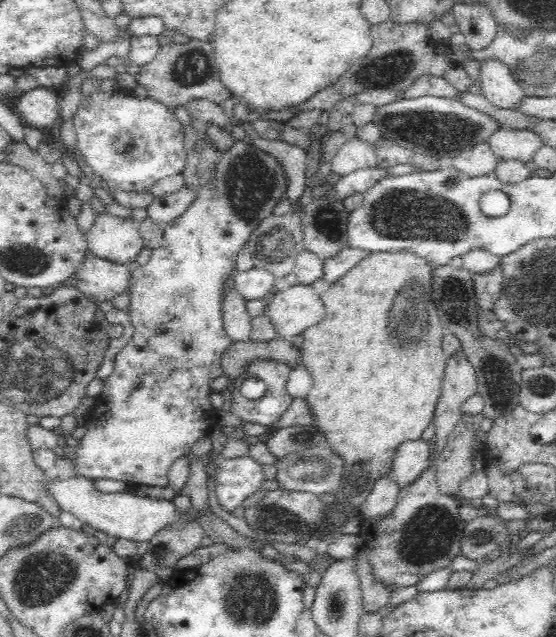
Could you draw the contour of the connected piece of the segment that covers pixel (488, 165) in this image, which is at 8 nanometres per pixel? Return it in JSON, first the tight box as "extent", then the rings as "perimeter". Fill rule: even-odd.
{"extent":[453,141,499,177],"perimeter":[[[486,141],[454,158],[453,167],[470,177],[477,177],[493,173],[499,162]]]}

